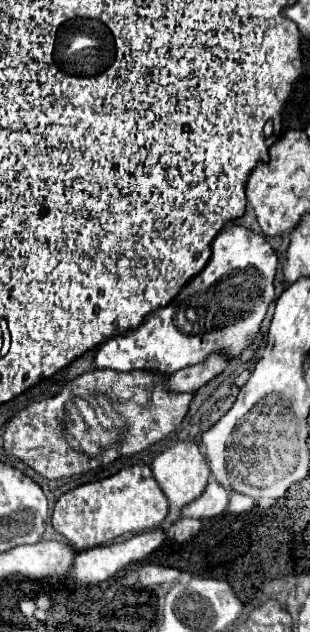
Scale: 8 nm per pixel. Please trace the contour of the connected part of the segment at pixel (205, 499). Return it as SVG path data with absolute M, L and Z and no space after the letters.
M211 478L207 488L203 490L203 494L199 498L195 498L193 504L183 506L183 512L179 514L177 520L181 520L181 518L215 518L225 510L227 498L229 498L227 490L223 490L221 484L217 484Z

